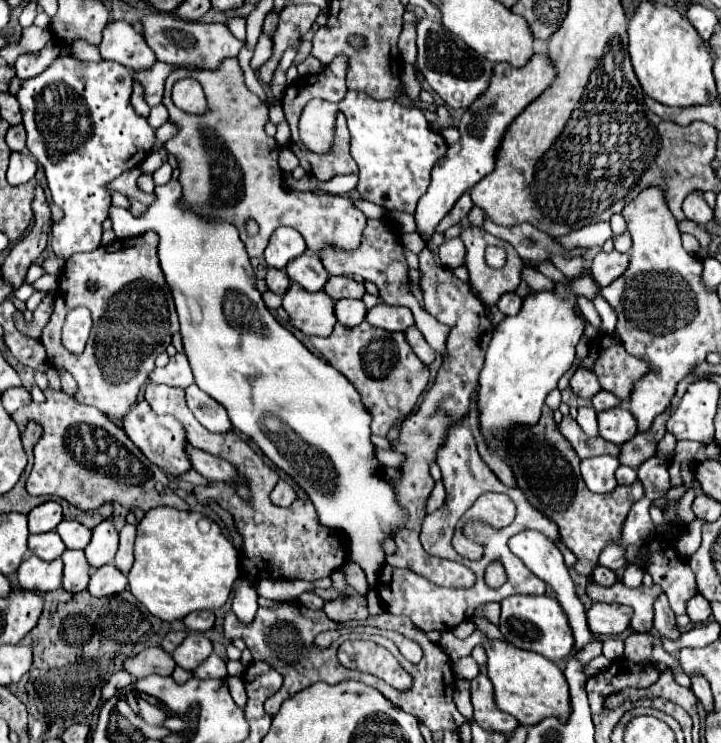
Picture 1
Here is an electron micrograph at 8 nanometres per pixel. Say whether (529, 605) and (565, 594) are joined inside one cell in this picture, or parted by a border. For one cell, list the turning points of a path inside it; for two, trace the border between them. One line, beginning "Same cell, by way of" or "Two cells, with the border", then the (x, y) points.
Two cells, with the border (554, 596), (568, 617), (575, 642), (574, 649)

